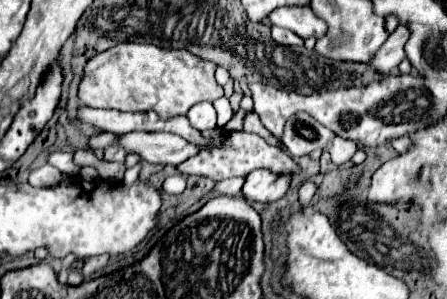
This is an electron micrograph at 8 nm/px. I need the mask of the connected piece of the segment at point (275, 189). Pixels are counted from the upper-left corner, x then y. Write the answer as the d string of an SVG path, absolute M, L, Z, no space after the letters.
M258 169L246 177L242 195L250 201L272 203L284 197L284 193L288 191L288 185L290 185L290 175L274 175L272 171Z

